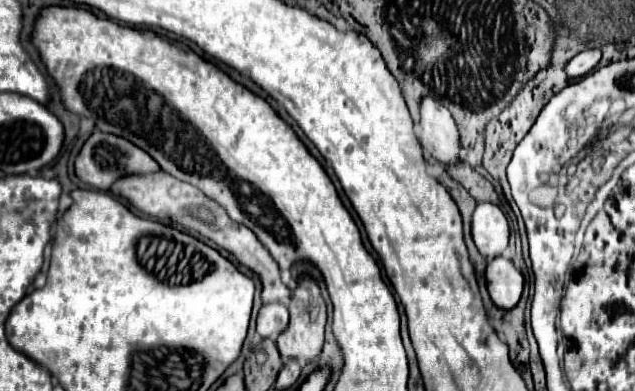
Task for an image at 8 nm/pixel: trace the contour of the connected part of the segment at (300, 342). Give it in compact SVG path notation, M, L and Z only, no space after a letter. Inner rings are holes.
M302 277L298 289L292 295L292 301L288 303L288 309L290 309L290 323L288 323L288 329L276 341L278 351L284 359L298 359L302 363L310 363L312 359L316 359L322 353L322 345L324 345L326 303L320 295L318 285L312 279Z

